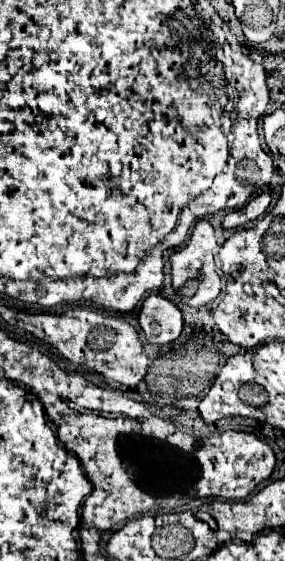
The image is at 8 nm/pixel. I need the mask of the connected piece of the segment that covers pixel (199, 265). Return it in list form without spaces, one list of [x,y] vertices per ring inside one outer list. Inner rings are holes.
[[[201,219],[201,221],[195,225],[189,241],[187,241],[185,245],[181,245],[181,247],[171,255],[173,289],[175,289],[175,293],[179,295],[179,299],[181,299],[183,303],[187,303],[187,305],[191,305],[191,307],[203,307],[203,305],[219,305],[221,299],[223,299],[223,295],[225,295],[225,283],[231,283],[231,278],[227,277],[227,275],[224,276],[225,274],[220,270],[222,266],[219,259],[220,249],[216,247],[217,239],[215,239],[215,229],[211,227],[209,221]]]

